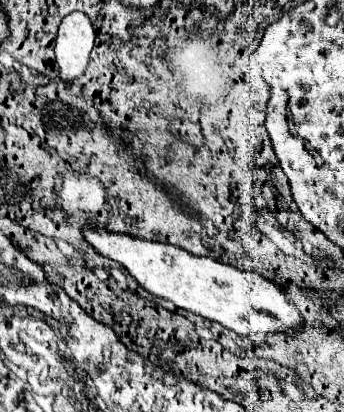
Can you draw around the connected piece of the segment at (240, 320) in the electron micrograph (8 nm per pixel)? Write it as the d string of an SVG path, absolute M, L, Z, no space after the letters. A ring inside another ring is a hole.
M88 223L82 229L82 237L88 245L94 247L98 255L120 263L152 295L172 301L176 307L198 313L240 335L258 335L258 333L276 333L276 331L294 333L302 323L298 311L288 303L282 289L258 273L242 271L218 263L216 259L210 257L190 255L188 251L174 247L170 243L146 241L130 237L126 233L106 231L100 229L96 223Z

